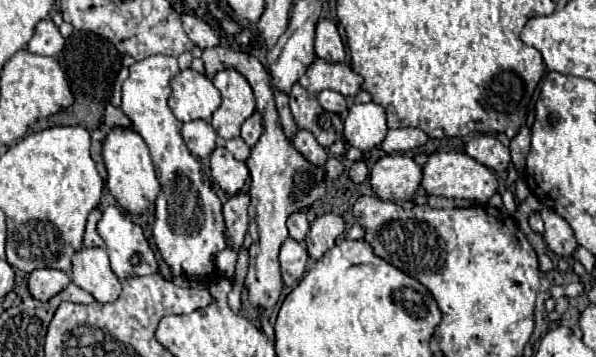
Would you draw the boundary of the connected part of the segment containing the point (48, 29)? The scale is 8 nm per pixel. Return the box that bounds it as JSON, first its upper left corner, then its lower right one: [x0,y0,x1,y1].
[27,19,65,55]

